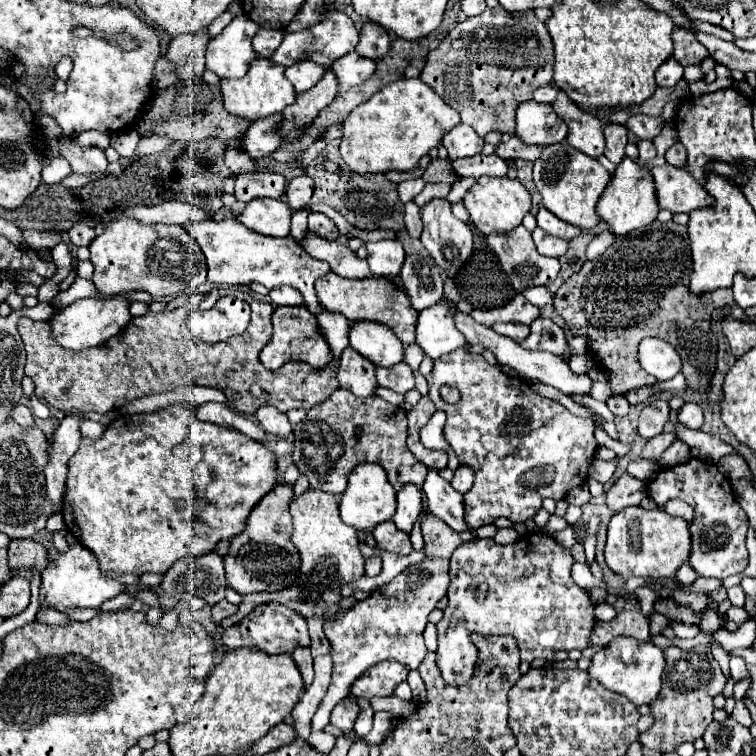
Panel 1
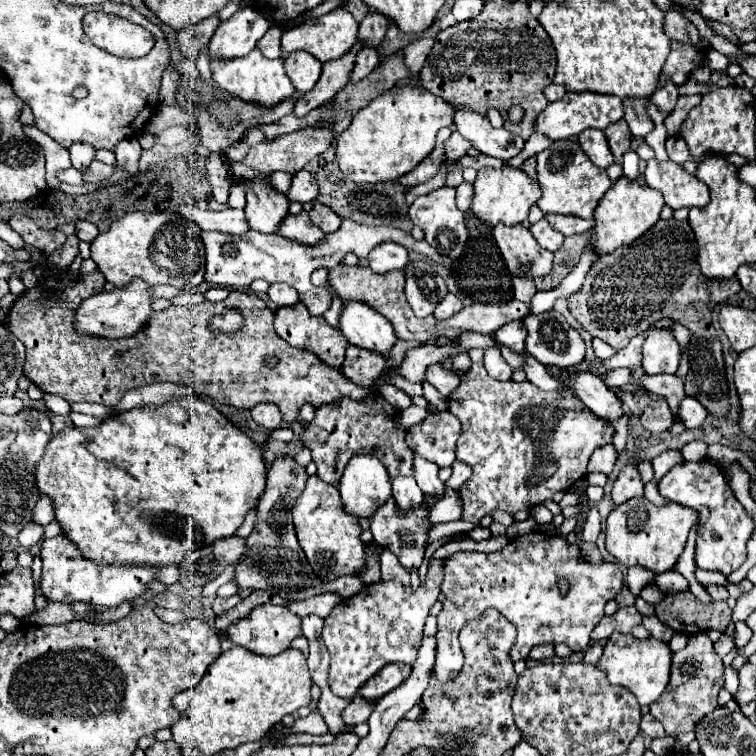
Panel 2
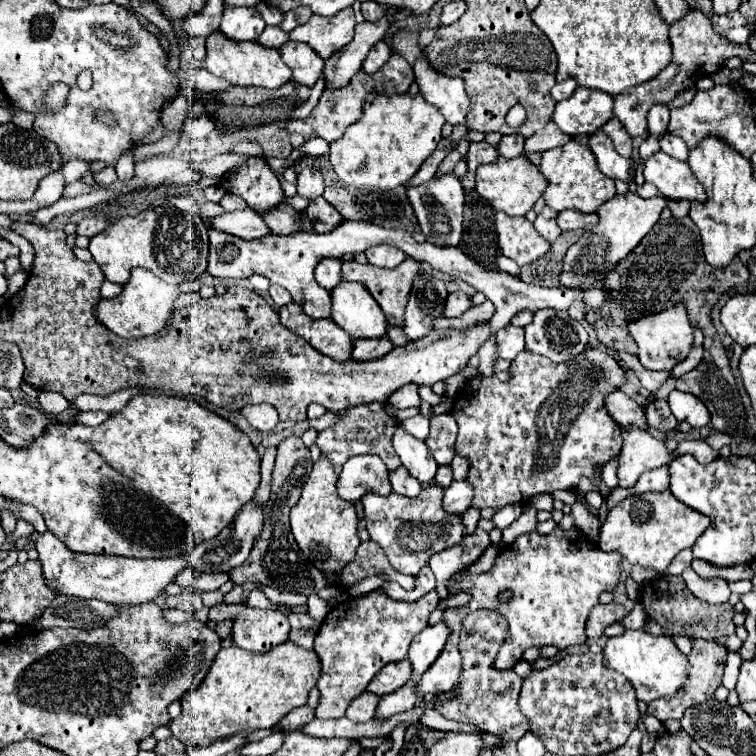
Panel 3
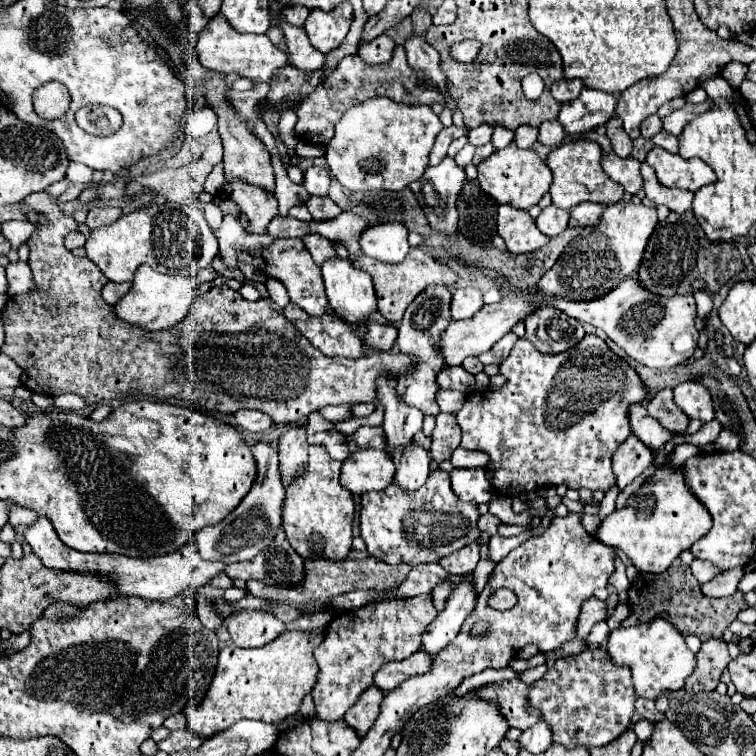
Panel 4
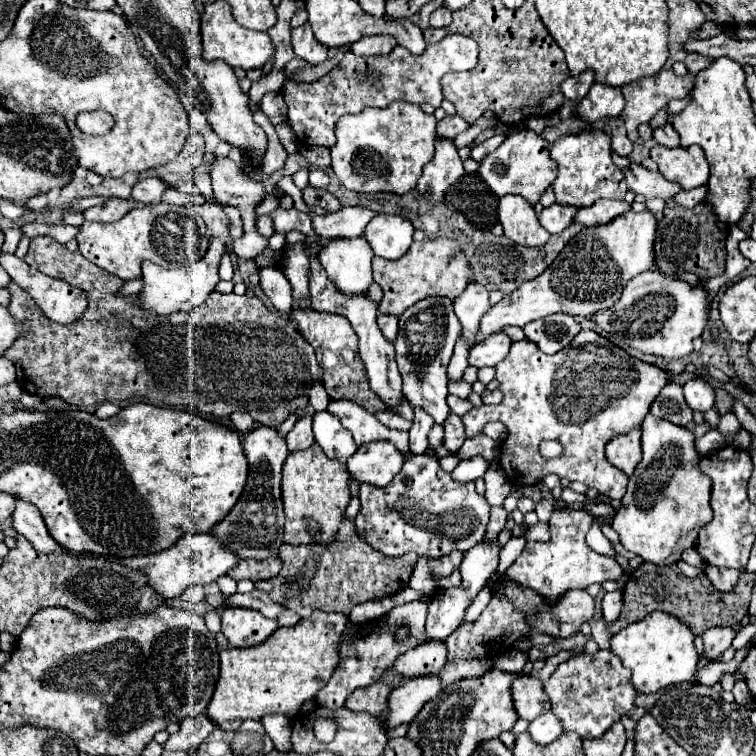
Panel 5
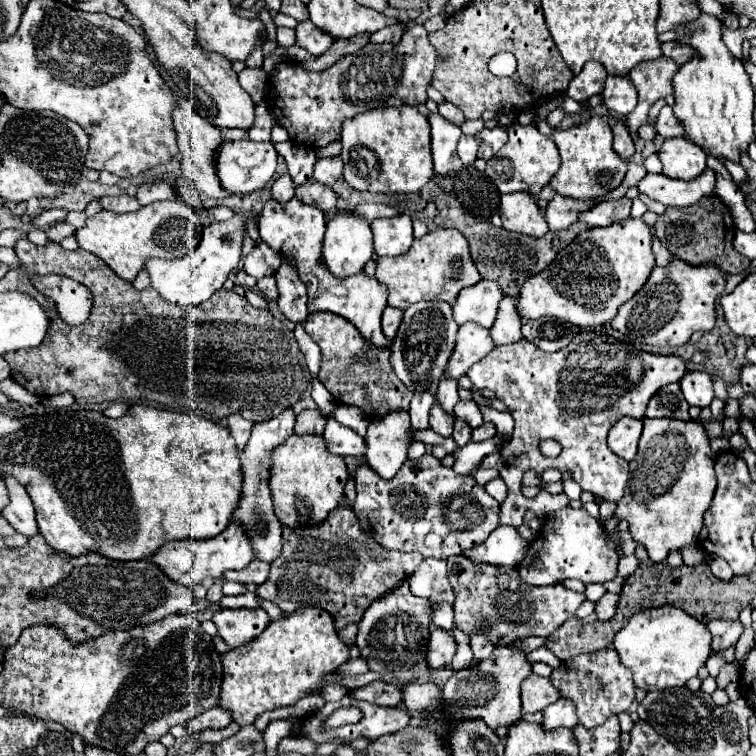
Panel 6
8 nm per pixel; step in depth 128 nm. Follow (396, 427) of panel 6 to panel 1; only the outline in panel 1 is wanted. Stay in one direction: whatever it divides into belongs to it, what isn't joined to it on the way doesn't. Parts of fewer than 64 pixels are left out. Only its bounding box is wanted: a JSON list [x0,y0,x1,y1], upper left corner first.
[340,464,396,534]

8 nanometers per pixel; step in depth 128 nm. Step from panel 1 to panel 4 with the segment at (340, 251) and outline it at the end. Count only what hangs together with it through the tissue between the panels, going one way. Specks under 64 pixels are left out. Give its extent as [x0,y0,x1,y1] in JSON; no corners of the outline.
[226,184,278,232]

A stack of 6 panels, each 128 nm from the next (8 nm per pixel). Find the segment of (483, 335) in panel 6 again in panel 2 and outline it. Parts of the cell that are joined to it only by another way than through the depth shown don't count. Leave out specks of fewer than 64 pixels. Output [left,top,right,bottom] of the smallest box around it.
[494,322,560,392]

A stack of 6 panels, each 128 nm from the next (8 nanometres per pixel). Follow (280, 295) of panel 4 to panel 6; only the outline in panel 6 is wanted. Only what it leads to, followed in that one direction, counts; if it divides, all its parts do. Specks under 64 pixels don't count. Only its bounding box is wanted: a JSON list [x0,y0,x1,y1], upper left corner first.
[256,276,321,377]

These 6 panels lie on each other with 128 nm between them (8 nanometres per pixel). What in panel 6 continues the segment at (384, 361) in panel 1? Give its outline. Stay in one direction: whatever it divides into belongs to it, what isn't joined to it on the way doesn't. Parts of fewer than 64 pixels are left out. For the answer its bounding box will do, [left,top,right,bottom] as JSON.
[322,210,374,278]

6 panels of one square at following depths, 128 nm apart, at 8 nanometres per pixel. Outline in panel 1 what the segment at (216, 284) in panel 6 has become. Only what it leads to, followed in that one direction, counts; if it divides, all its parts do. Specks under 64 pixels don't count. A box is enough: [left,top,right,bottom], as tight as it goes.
[50,296,132,352]

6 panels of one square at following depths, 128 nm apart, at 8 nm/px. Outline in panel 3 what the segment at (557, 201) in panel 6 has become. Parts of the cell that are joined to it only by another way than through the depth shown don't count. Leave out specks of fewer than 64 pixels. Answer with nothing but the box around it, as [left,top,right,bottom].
[534,206,560,244]

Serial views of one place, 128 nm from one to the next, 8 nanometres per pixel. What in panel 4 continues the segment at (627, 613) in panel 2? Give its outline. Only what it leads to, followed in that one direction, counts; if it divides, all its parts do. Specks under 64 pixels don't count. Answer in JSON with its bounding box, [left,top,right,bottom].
[578,600,608,638]

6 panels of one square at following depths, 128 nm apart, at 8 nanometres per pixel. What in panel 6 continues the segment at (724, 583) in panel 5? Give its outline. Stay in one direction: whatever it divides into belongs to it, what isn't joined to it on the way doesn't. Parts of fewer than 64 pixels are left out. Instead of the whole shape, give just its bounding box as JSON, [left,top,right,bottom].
[708,558,734,580]

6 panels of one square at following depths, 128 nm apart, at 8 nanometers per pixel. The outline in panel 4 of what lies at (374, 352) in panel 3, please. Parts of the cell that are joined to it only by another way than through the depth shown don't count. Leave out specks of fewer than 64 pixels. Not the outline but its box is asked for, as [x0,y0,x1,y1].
[364,322,396,352]

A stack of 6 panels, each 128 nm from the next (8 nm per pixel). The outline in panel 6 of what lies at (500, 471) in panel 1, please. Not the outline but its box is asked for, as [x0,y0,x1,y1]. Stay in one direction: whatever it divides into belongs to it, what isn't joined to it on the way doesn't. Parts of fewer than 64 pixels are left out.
[468,330,686,502]

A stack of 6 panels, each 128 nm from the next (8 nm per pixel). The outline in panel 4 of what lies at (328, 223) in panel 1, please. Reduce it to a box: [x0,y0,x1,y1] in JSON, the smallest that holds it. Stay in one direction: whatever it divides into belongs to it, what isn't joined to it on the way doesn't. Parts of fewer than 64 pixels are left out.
[306,196,342,222]

